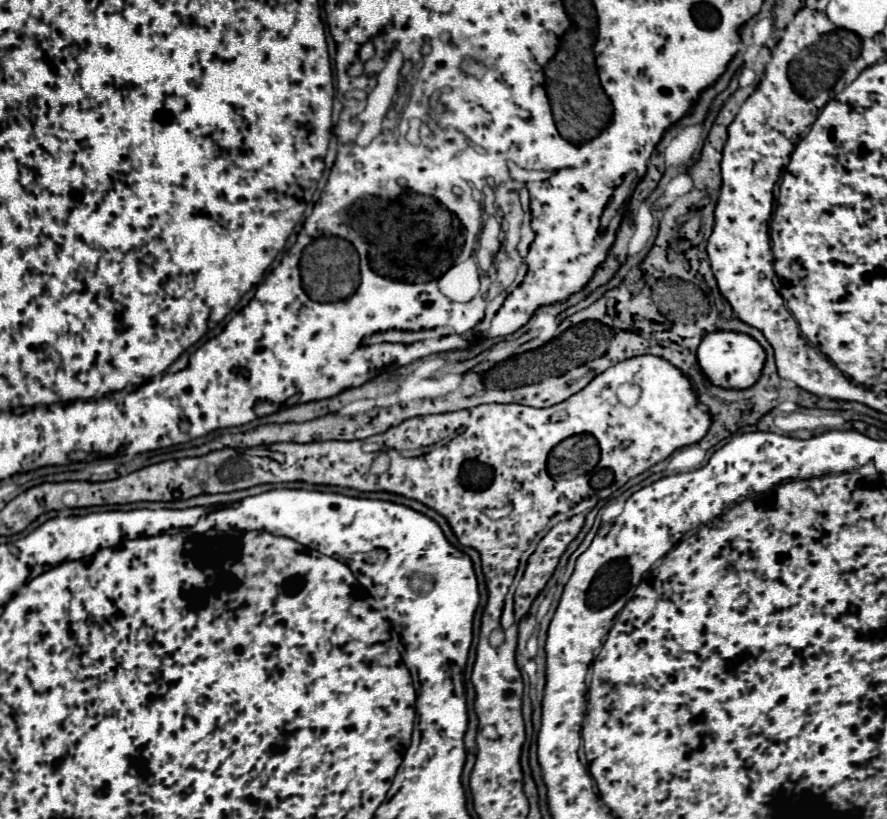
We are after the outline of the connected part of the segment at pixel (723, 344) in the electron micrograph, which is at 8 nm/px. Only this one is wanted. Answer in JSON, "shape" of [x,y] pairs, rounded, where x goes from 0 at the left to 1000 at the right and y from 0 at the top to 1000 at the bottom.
{"shape":[[[800,405],[789,425],[787,425],[787,444],[794,454],[794,459],[812,474],[818,476],[841,476],[855,466],[855,459],[861,449],[861,425],[846,410],[839,410],[834,405]]]}

